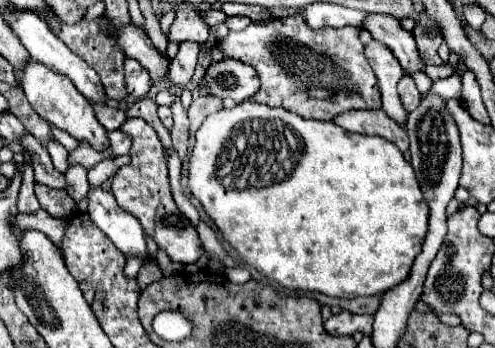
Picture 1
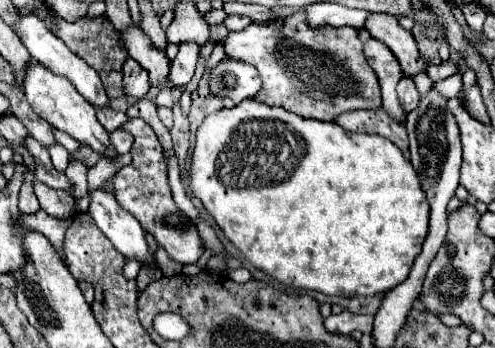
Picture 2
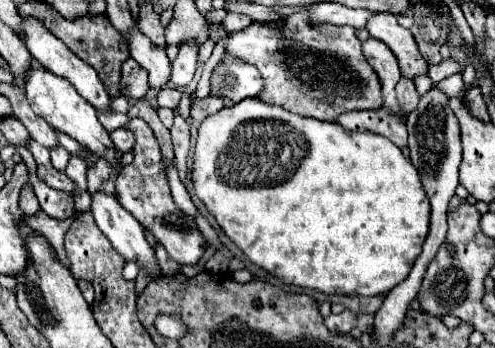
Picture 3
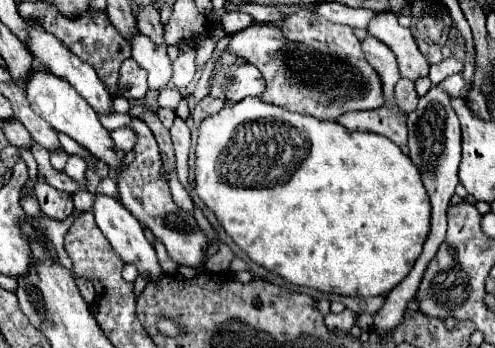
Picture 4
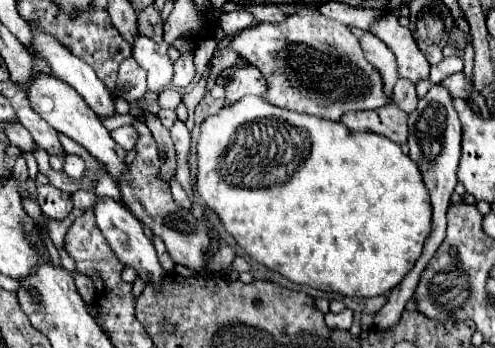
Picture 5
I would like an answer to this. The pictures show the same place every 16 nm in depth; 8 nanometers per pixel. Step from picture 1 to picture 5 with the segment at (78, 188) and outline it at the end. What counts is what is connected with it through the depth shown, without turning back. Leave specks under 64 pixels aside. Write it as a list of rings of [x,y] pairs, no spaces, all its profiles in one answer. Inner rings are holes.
[[[68,154],[66,156],[66,162],[64,162],[64,172],[68,174],[68,176],[72,176],[72,178],[80,178],[80,176],[84,176],[84,160],[80,158],[80,156],[76,156],[76,154]]]

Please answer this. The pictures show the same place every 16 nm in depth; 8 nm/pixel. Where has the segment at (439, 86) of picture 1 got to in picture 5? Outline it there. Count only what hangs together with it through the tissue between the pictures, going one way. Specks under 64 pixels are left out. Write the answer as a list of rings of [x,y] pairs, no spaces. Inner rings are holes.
[[[462,72],[448,76],[442,84],[450,90],[450,94],[452,94],[454,98],[470,98],[470,94],[472,94],[472,90],[474,90],[472,80],[466,78]]]

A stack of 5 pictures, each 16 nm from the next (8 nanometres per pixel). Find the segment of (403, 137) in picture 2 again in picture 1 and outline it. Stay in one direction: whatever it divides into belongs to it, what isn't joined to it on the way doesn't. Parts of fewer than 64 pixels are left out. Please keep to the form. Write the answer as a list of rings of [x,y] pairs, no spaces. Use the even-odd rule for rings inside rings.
[[[382,108],[380,110],[350,110],[336,116],[334,122],[348,132],[384,136],[386,140],[396,144],[402,152],[408,150],[406,130],[400,128],[400,124],[396,124]]]

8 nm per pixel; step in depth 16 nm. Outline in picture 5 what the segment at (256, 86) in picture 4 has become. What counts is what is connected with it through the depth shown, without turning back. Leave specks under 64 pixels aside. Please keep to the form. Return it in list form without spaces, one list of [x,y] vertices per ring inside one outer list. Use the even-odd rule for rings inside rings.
[[[240,64],[240,66],[224,68],[218,74],[216,84],[222,86],[222,88],[228,84],[228,102],[230,104],[238,102],[246,94],[264,96],[266,88],[268,88],[262,72],[252,64]]]

